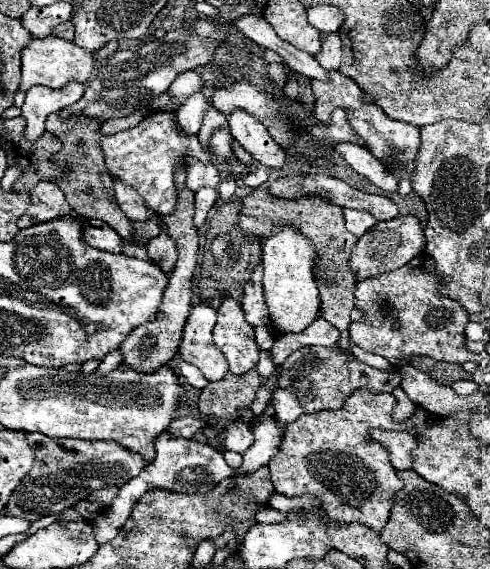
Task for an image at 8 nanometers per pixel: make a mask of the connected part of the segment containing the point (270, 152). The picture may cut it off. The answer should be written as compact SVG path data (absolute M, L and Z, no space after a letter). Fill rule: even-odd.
M235 111L229 115L228 122L233 137L243 145L247 153L253 155L253 159L261 161L267 167L281 167L285 163L285 151L277 147L267 127L263 127L259 119L253 119L249 113Z

